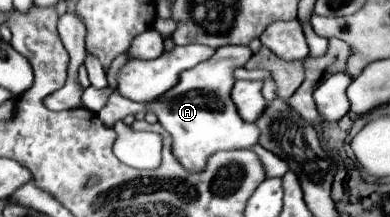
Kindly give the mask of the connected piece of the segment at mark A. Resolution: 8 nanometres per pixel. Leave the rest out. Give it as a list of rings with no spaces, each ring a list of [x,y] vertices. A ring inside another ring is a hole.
[[[247,45],[219,47],[217,53],[211,57],[211,61],[203,61],[197,67],[183,71],[179,75],[179,81],[175,83],[175,87],[171,87],[167,93],[163,93],[153,103],[147,103],[147,105],[135,103],[131,99],[121,97],[119,91],[115,89],[111,93],[111,97],[107,99],[105,107],[97,115],[99,115],[103,125],[113,127],[119,119],[123,119],[127,115],[139,115],[139,113],[153,111],[159,117],[159,123],[163,123],[163,127],[173,135],[173,149],[171,151],[173,151],[175,159],[181,163],[181,167],[185,171],[199,173],[205,169],[207,159],[215,151],[249,149],[259,139],[259,129],[253,123],[247,123],[237,115],[235,105],[229,97],[229,91],[231,91],[233,81],[235,81],[233,69],[245,65],[251,55],[253,53]],[[209,107],[219,107],[219,109],[209,109]],[[235,119],[239,119],[239,123]],[[217,141],[221,143],[221,147]]]

